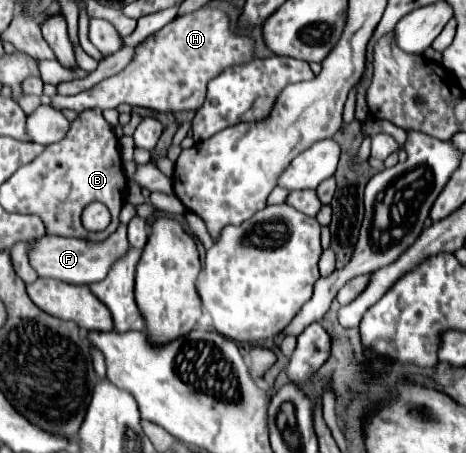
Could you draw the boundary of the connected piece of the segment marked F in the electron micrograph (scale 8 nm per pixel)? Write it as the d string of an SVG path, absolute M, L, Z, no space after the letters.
M118 225L118 229L102 243L92 243L84 239L74 237L58 237L58 235L44 235L30 241L30 265L38 273L38 277L50 277L64 283L76 283L76 285L90 285L96 281L102 281L112 263L122 257L128 251L128 237L126 237L126 225Z

